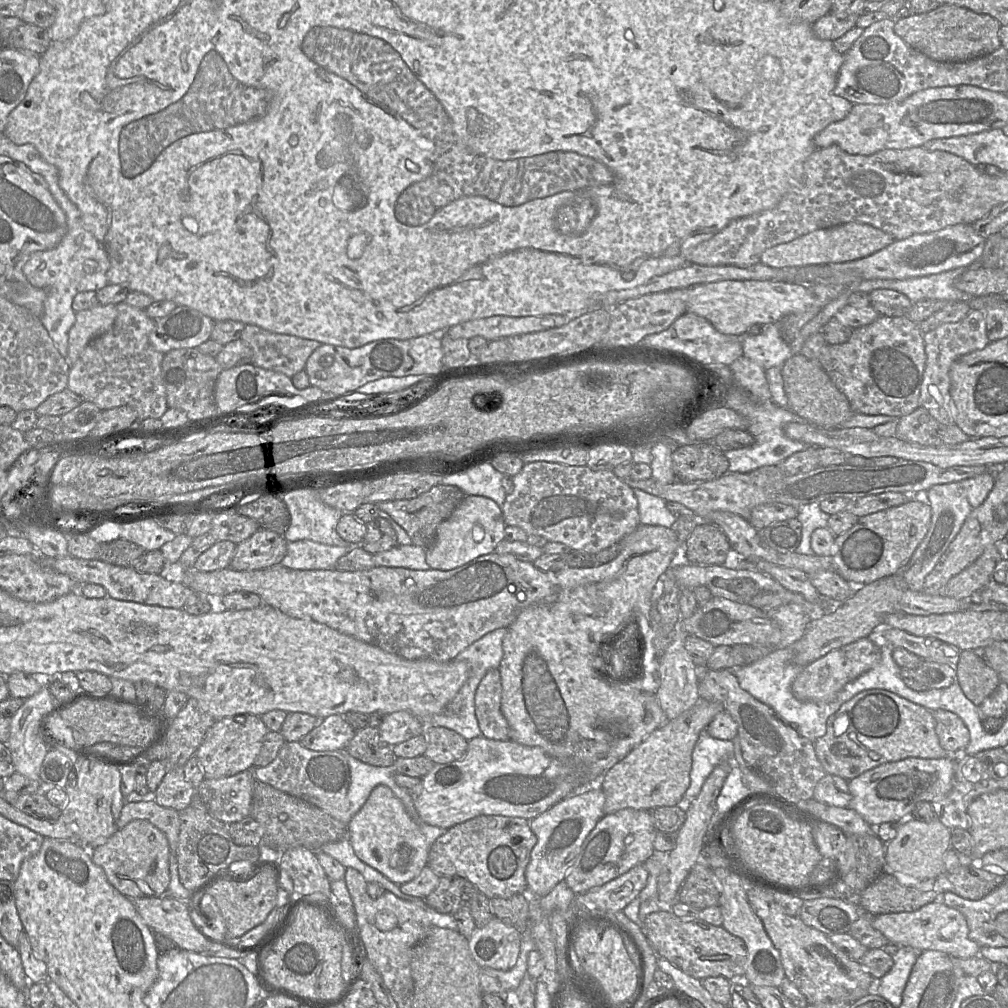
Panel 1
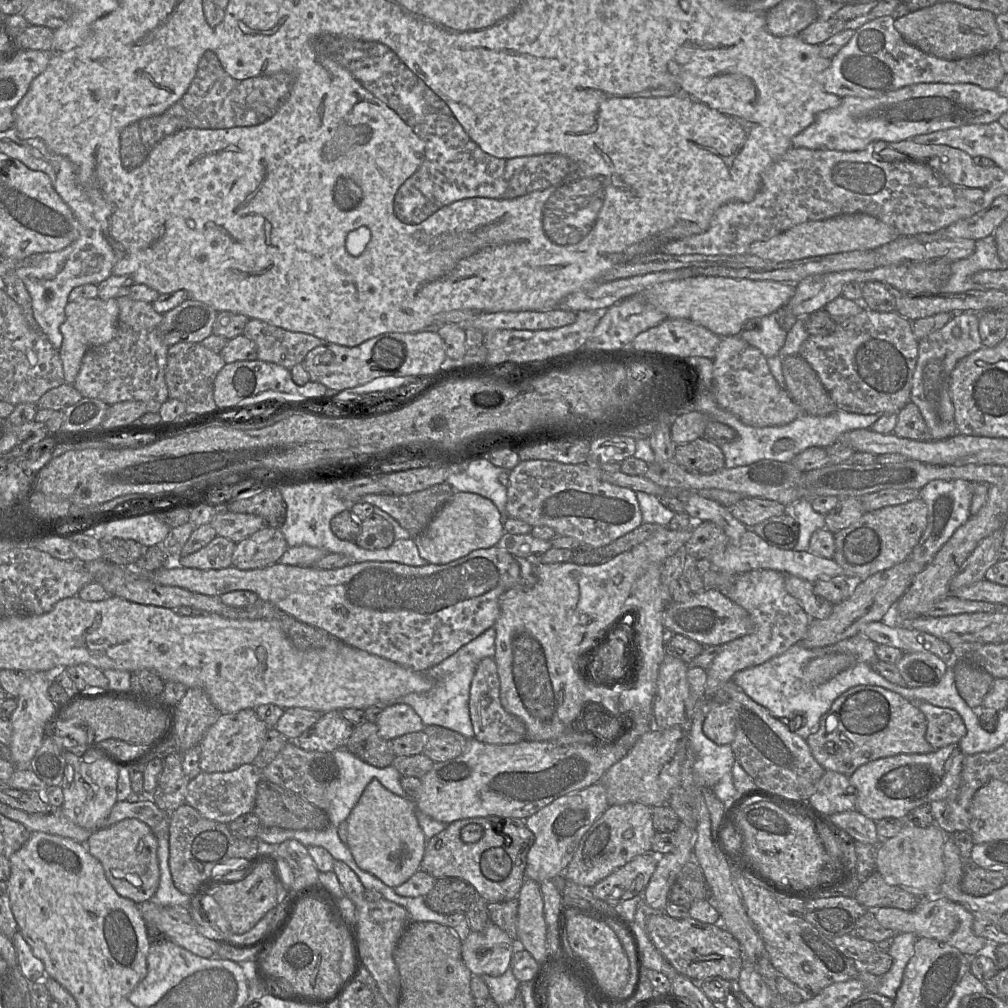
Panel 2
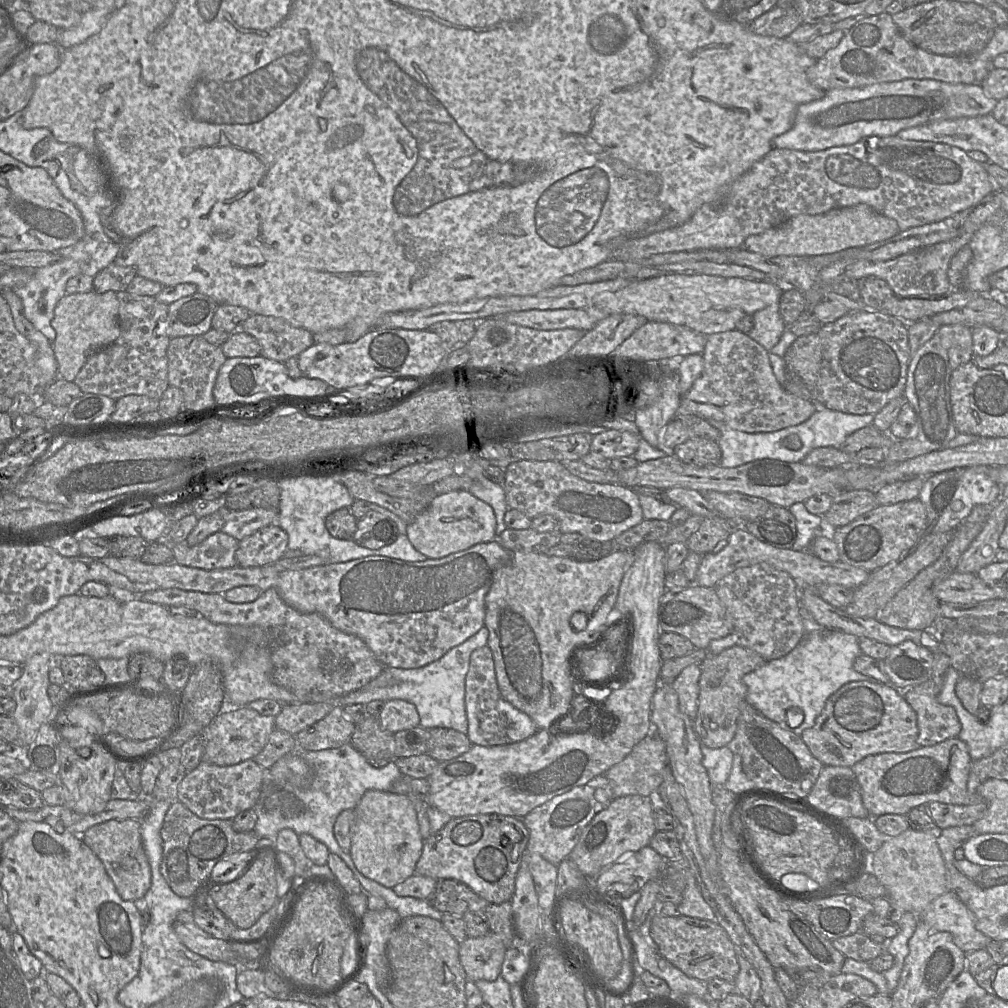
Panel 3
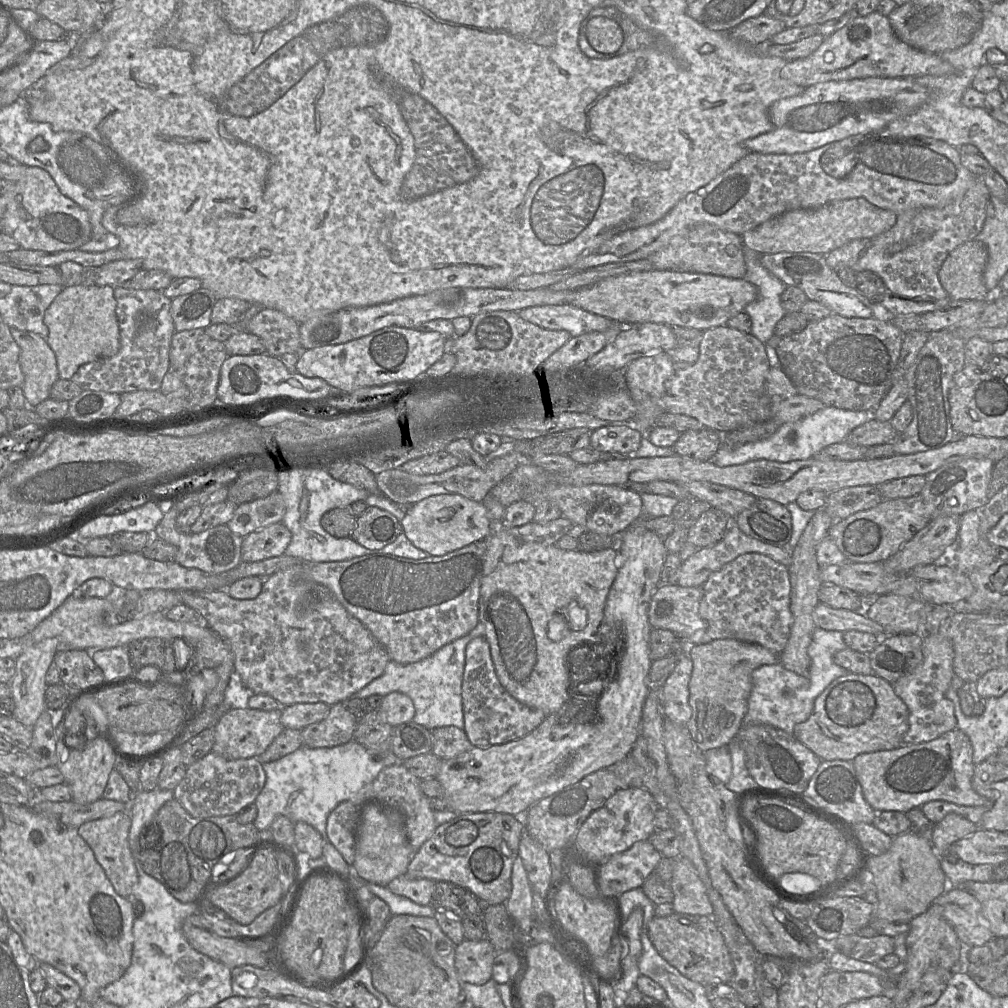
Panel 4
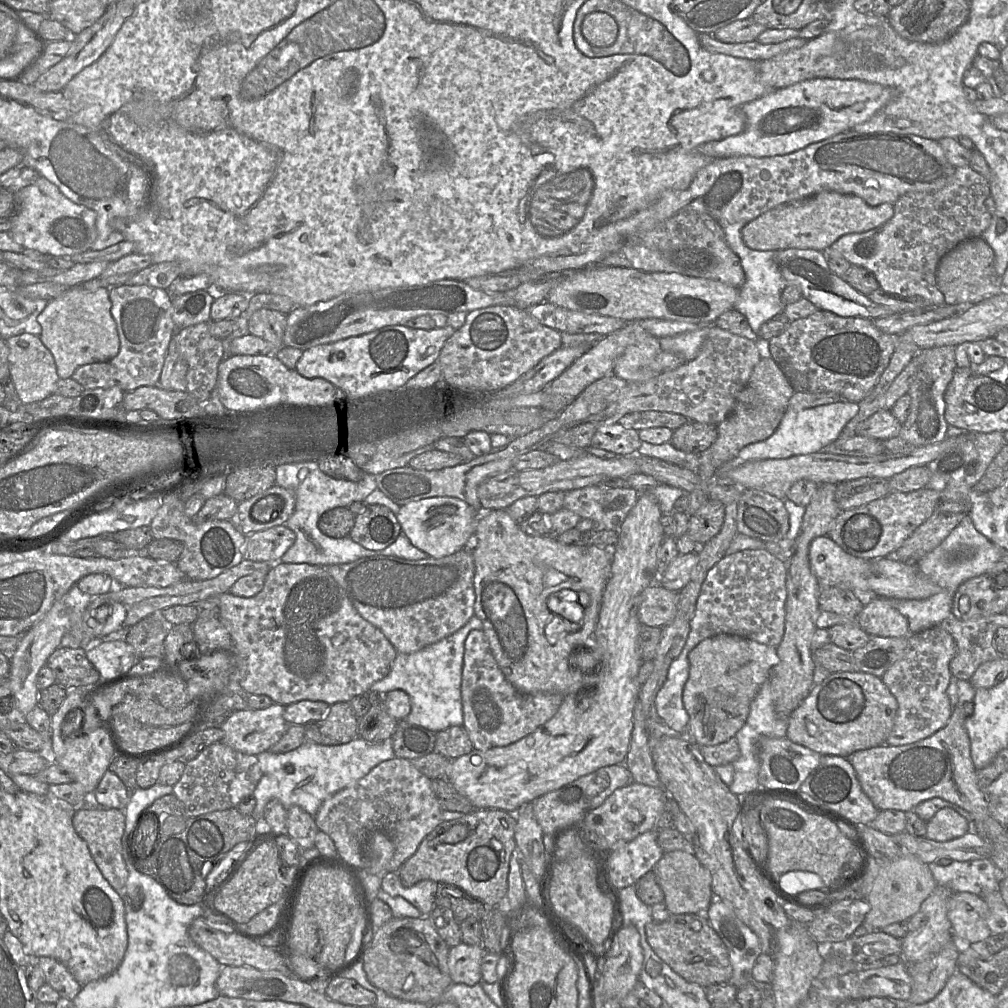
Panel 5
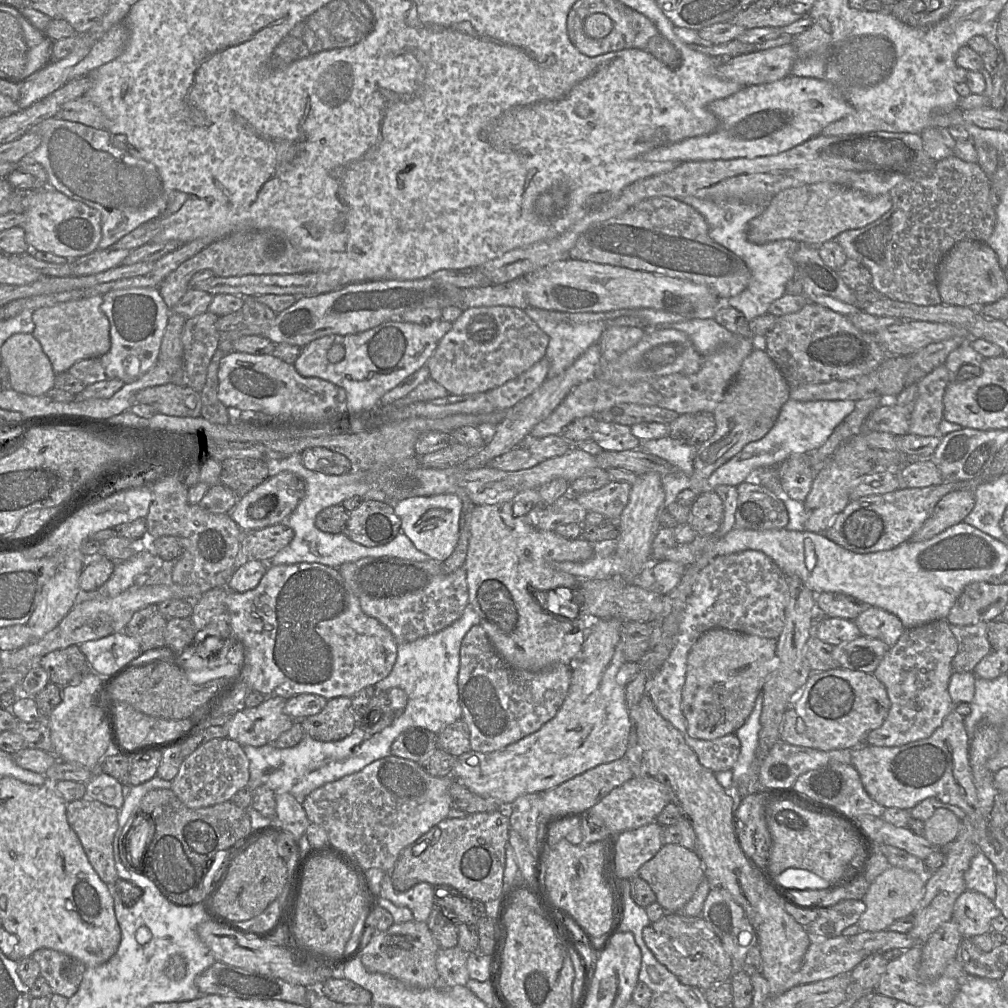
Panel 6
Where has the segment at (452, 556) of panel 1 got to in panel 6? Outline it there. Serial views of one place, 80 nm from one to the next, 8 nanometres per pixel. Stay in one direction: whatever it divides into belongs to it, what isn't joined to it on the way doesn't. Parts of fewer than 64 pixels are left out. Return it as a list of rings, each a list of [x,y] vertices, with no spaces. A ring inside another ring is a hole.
[[[455,494],[411,497],[394,502],[393,505],[394,513],[401,521],[401,532],[418,550],[438,562],[446,560],[457,545],[461,509],[462,501]]]

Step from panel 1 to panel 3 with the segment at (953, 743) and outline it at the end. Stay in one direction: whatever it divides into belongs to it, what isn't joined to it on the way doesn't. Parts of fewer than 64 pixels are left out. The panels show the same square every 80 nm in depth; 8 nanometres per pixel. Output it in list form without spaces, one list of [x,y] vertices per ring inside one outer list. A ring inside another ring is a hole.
[[[943,650],[933,651],[933,654],[934,662],[930,679],[920,685],[903,689],[904,699],[917,715],[917,743],[921,747],[932,746],[947,739],[958,737],[961,731],[961,723],[955,709],[951,706],[942,705],[937,700],[937,696],[943,686],[946,671],[951,666],[949,657]]]

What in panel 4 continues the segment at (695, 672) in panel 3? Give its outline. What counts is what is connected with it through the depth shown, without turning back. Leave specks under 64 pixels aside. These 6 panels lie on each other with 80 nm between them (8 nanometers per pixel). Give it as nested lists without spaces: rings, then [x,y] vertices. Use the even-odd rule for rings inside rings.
[[[685,654],[659,689],[661,710],[664,717],[679,725],[686,725],[692,715],[689,705],[689,681],[693,662]]]

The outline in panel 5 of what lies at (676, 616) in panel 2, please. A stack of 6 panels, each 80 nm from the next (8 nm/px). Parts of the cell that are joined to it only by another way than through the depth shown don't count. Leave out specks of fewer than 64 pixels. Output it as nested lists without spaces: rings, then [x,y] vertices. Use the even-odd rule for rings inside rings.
[[[654,583],[646,587],[639,596],[638,618],[644,625],[664,627],[675,618],[678,602],[678,592]]]

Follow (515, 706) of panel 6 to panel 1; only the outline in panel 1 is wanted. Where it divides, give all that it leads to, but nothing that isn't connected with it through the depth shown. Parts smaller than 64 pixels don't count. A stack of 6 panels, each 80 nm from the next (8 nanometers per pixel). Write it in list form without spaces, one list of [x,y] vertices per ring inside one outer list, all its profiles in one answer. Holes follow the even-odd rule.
[[[489,669],[474,697],[475,715],[481,735],[493,740],[509,740],[510,728],[501,712],[502,683],[499,670]]]

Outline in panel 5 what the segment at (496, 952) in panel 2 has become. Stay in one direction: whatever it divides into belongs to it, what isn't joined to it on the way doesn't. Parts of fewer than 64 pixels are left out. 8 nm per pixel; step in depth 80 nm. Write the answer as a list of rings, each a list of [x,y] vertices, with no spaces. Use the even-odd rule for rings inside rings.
[[[461,942],[451,947],[448,954],[449,974],[453,983],[474,986],[482,981],[481,961],[486,953],[483,946]]]

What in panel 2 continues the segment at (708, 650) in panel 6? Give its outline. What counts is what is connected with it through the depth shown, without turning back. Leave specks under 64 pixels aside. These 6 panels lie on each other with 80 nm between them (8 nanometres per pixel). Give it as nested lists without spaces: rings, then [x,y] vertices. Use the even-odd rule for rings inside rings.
[[[705,701],[705,718],[702,729],[714,743],[731,744],[736,733],[733,710],[723,703]]]

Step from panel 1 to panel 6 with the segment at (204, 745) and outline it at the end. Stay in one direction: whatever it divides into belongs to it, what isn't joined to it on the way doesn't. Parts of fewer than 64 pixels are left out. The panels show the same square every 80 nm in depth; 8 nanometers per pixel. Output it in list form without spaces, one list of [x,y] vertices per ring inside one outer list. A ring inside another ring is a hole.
[[[270,696],[256,707],[239,711],[225,724],[228,738],[241,746],[259,747],[273,742],[295,722],[285,713],[286,701]]]

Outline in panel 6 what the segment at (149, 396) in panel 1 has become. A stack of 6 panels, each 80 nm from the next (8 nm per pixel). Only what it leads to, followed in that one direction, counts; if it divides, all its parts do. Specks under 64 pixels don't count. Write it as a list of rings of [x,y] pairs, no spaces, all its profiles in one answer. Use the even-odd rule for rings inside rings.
[[[126,288],[105,293],[101,310],[110,323],[110,350],[99,357],[83,359],[73,364],[68,372],[86,385],[120,379],[124,383],[136,381],[159,360],[163,335],[171,309],[158,288]]]

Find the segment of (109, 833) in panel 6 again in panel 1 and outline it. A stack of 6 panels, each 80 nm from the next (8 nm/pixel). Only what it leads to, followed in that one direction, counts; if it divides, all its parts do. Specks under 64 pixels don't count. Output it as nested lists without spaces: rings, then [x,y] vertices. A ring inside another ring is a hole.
[[[133,820],[103,844],[88,848],[91,860],[101,867],[108,882],[129,899],[160,897],[170,882],[170,849],[166,835],[146,820]]]

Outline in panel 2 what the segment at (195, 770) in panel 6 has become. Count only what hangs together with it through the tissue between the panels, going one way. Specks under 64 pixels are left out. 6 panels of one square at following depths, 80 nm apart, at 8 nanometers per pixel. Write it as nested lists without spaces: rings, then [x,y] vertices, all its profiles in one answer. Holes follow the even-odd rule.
[[[250,763],[228,772],[201,771],[188,782],[185,804],[190,805],[209,820],[229,824],[238,817],[253,811],[257,785],[262,779],[261,770]]]

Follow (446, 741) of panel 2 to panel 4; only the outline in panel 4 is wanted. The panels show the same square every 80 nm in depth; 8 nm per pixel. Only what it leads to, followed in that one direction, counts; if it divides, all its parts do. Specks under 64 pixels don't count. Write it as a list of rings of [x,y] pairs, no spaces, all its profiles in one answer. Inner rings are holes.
[[[456,726],[438,727],[431,732],[431,752],[442,760],[454,758],[472,747],[464,729]]]

